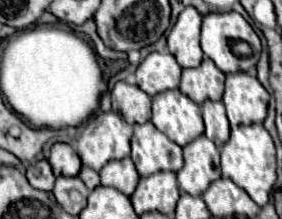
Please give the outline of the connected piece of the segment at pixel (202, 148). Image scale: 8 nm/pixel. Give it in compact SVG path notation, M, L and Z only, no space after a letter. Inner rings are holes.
M200 135L184 147L184 167L176 173L180 191L202 195L220 175L220 155L214 141Z

